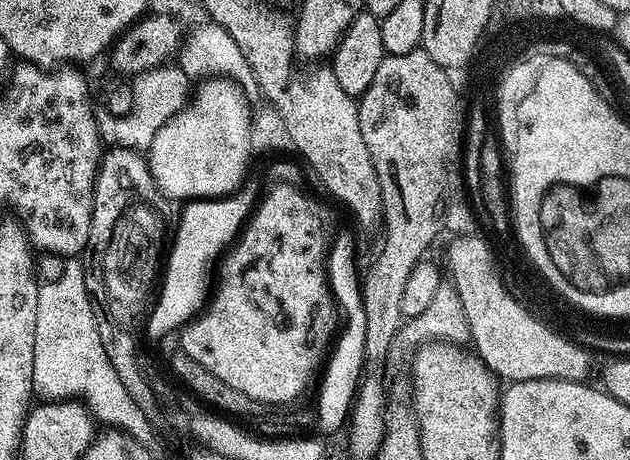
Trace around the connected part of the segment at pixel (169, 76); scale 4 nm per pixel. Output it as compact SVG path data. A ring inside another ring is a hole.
M177 64L157 66L152 70L136 75L130 83L133 92L133 109L124 118L114 118L106 112L98 115L99 133L107 144L128 146L131 150L146 151L151 145L153 136L161 132L169 120L181 113L191 95L192 79Z

